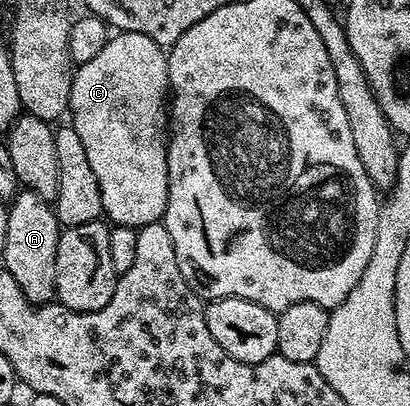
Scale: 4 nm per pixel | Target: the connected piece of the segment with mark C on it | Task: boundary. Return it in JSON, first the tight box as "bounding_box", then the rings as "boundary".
{"bounding_box":[69,31,169,230],"boundary":[[[116,31],[90,62],[74,69],[69,124],[77,130],[77,134],[81,134],[85,155],[89,157],[89,167],[97,177],[97,186],[101,186],[103,216],[112,225],[129,226],[138,230],[162,221],[169,194],[168,100],[167,52],[157,42],[153,42],[153,38],[145,38],[145,34]]]}

